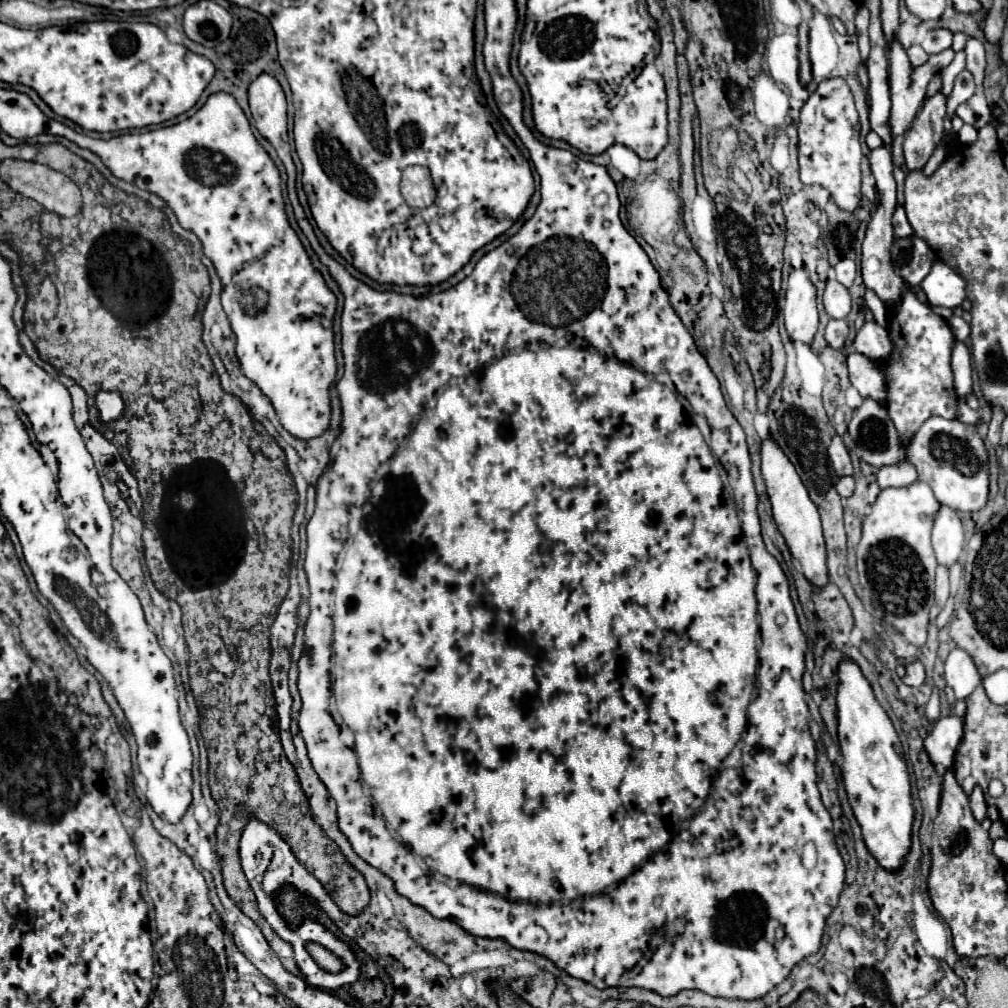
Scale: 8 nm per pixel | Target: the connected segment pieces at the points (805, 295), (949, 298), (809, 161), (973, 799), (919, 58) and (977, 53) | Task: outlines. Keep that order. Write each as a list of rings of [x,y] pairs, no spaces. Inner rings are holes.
[[[793,269],[789,275],[783,315],[789,339],[809,345],[815,337],[819,315],[815,307],[815,287],[805,269]]]
[[[935,261],[931,273],[923,279],[921,289],[925,291],[931,305],[937,307],[959,307],[965,299],[965,281],[943,261]]]
[[[833,77],[833,79],[825,79],[819,83],[817,91],[807,99],[807,103],[801,109],[801,119],[799,119],[799,173],[801,173],[801,181],[807,185],[821,185],[831,193],[831,199],[837,203],[839,209],[843,211],[855,211],[859,201],[861,201],[861,137],[855,131],[855,123],[859,121],[855,103],[853,103],[853,95],[849,85],[845,83],[845,79],[841,77]]]
[[[979,787],[969,795],[969,807],[973,811],[973,817],[981,823],[985,819],[985,815],[987,815],[987,803],[985,803],[983,791]]]
[[[919,45],[909,47],[909,49],[907,49],[907,57],[909,57],[911,67],[919,67],[919,65],[923,65],[923,63],[929,59],[929,55],[927,55],[927,53],[923,51],[923,47],[919,47]]]
[[[971,37],[965,45],[965,53],[967,53],[967,69],[973,73],[975,83],[981,85],[983,79],[985,79],[985,49],[983,49],[983,43]]]

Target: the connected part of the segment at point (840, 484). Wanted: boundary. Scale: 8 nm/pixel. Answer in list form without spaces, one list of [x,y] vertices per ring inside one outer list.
[[[841,477],[841,479],[837,481],[835,489],[837,489],[837,493],[839,493],[841,497],[851,497],[851,493],[853,493],[853,489],[855,489],[855,479],[853,479],[853,477]]]

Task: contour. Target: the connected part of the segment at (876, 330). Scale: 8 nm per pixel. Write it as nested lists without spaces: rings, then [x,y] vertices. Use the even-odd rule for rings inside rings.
[[[865,321],[861,331],[855,337],[855,351],[873,359],[873,361],[883,361],[891,353],[891,339],[887,331],[877,325],[875,321]]]

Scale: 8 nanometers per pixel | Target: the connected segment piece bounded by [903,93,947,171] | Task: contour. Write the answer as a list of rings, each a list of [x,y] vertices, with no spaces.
[[[935,93],[921,103],[921,109],[913,125],[907,129],[903,141],[903,153],[909,171],[921,169],[931,157],[935,143],[939,143],[939,135],[943,135],[945,105],[947,101],[943,93]]]

